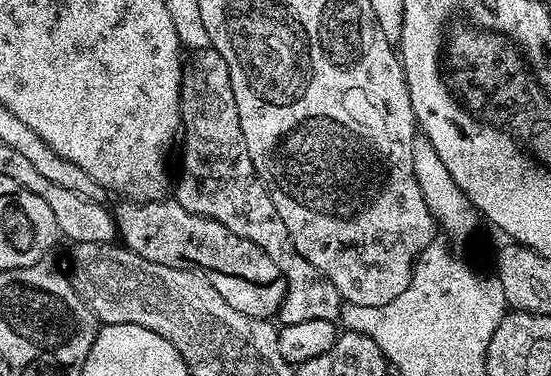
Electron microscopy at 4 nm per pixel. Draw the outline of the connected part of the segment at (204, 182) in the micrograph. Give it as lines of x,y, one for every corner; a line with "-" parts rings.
210,48
197,50
186,59
179,93
179,120
181,146
183,142
183,171
177,174
177,185
173,190
174,201
189,212
225,224
229,232
237,232
237,236
245,236
245,240
253,240
253,244
257,244
257,248
264,250
269,260
273,260
273,264
281,268
283,279
287,281
287,291
277,315
282,325
301,324
305,320
335,322
345,303
331,281
320,270
313,268
313,264
309,264
309,260
305,260
301,252
297,252
285,223
281,216
277,216
277,208
273,208
273,200
265,184
253,168
253,160
249,160
249,148
245,148
245,135
241,133
241,116
237,116
237,99
233,97
233,84
229,80
229,64
225,64
221,52

